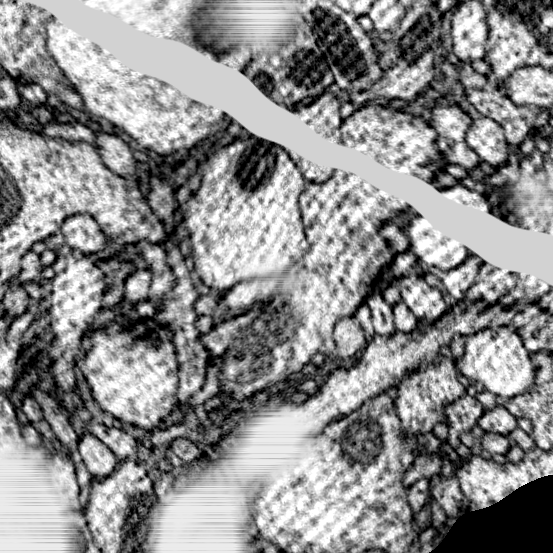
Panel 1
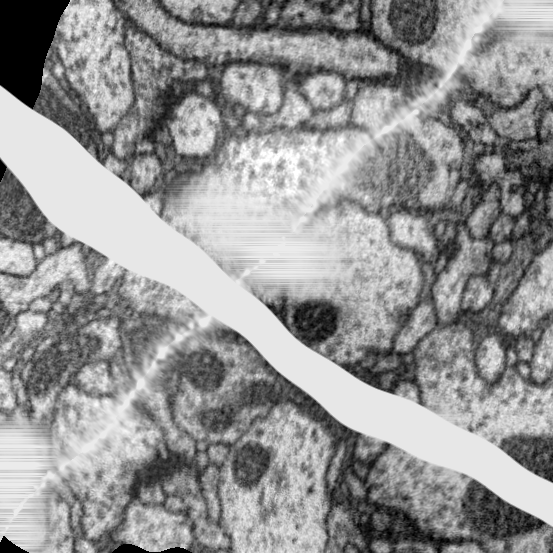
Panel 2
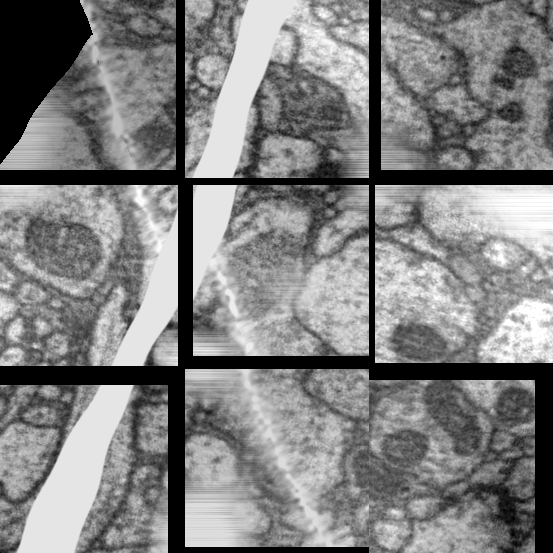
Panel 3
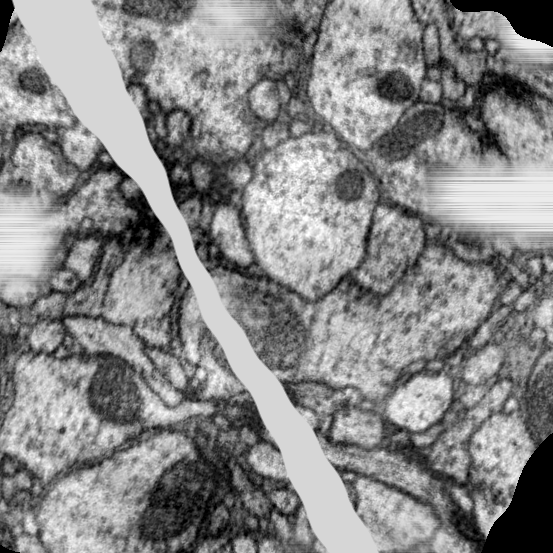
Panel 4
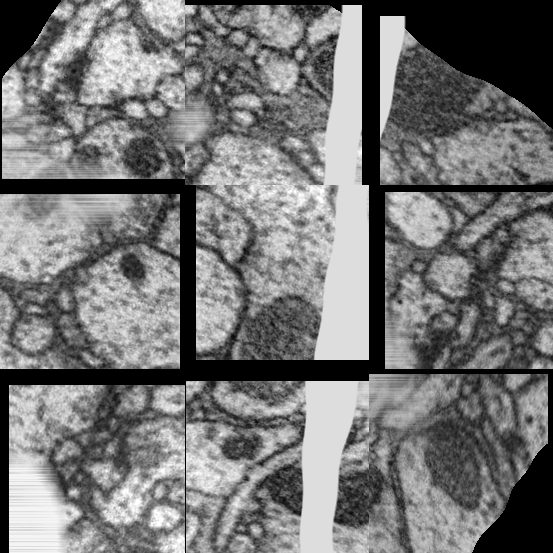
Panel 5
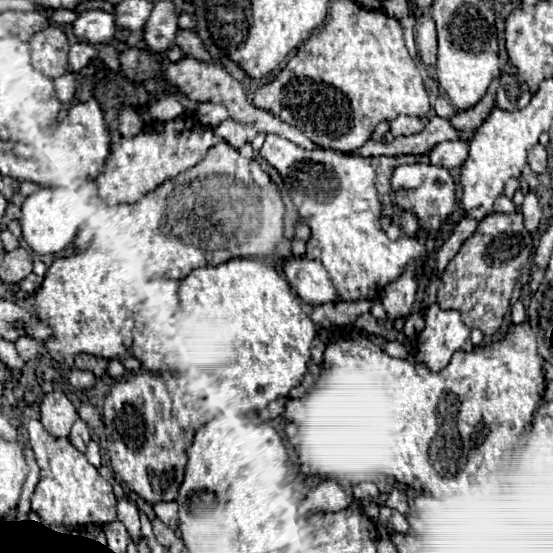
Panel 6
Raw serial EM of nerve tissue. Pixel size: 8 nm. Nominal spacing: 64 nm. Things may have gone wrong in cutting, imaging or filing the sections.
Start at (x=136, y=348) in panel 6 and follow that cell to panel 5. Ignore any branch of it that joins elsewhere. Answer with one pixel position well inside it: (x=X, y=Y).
(x=200, y=216)

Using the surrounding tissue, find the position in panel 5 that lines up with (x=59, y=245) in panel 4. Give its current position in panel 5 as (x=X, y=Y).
(x=152, y=544)

